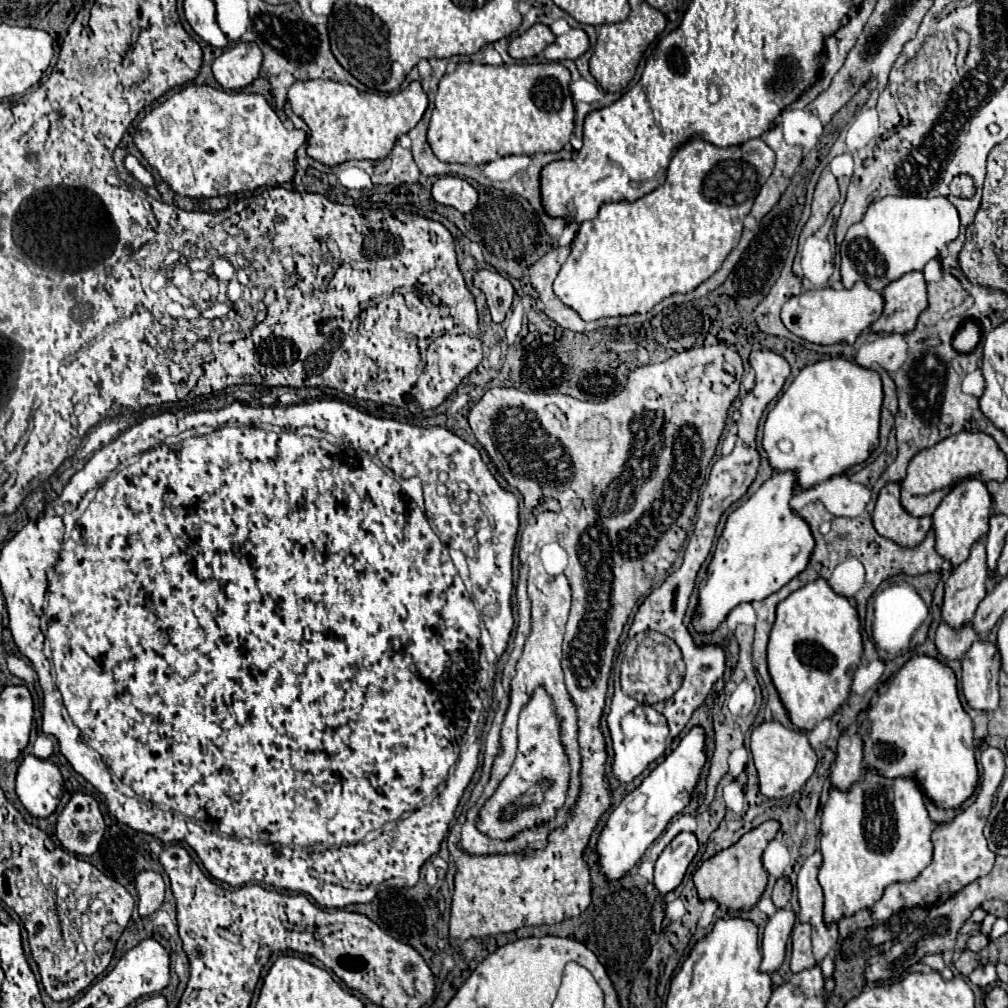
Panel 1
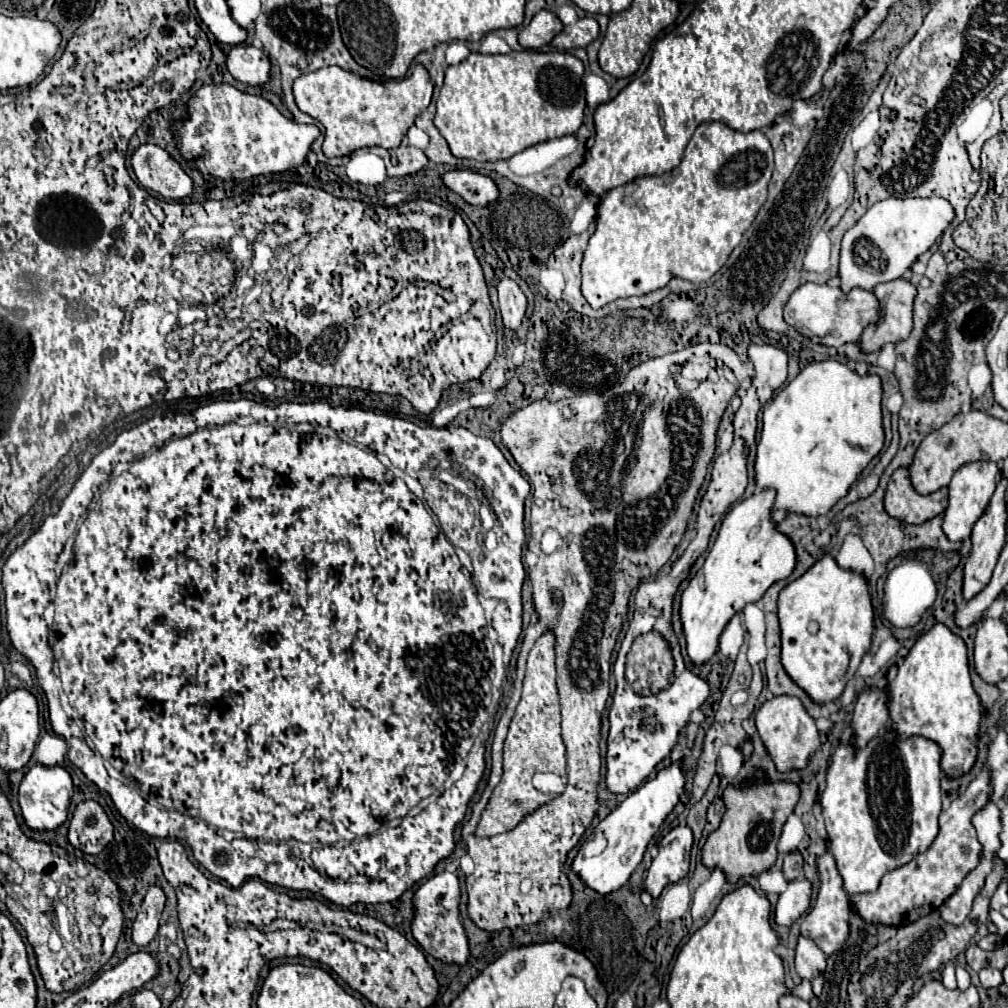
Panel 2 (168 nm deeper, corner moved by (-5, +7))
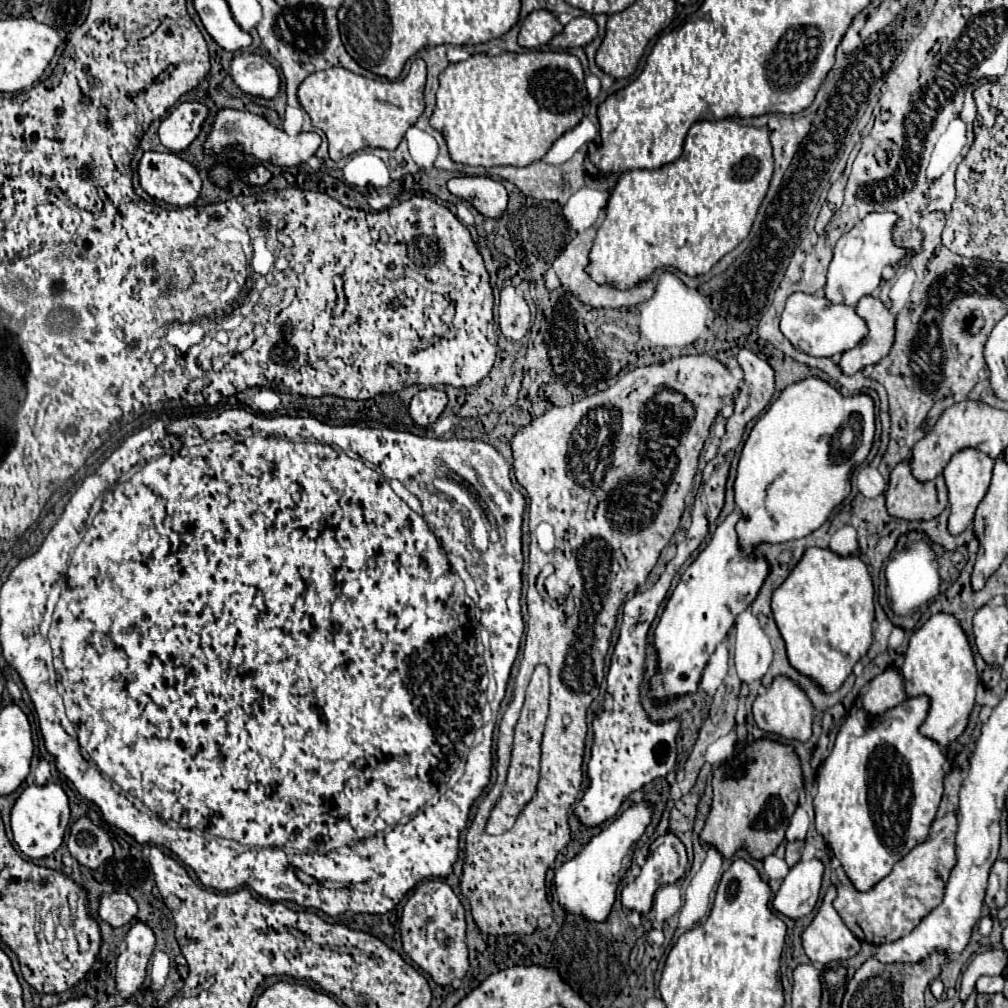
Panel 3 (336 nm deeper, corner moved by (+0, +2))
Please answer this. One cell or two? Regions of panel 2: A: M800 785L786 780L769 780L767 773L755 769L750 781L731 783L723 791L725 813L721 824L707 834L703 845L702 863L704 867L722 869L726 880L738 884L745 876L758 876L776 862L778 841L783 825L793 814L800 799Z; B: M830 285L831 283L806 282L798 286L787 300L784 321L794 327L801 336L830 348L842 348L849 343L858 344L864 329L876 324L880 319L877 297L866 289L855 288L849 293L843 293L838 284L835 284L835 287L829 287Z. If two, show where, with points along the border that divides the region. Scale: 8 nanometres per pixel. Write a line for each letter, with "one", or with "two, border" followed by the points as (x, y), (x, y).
A: one
B: one

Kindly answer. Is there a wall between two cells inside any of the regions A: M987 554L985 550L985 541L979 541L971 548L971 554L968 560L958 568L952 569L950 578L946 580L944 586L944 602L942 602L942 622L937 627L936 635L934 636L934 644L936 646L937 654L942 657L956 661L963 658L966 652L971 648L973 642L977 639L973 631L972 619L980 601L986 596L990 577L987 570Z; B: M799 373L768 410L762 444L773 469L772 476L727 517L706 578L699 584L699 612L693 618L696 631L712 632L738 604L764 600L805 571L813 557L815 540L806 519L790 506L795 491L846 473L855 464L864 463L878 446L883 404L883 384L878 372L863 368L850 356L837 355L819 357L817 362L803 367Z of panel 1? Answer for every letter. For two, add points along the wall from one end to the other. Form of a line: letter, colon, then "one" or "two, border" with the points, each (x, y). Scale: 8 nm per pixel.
A: two, border (943, 620), (952, 628), (960, 628), (965, 624), (970, 625)
B: two, border (773, 469), (793, 469), (798, 487)

